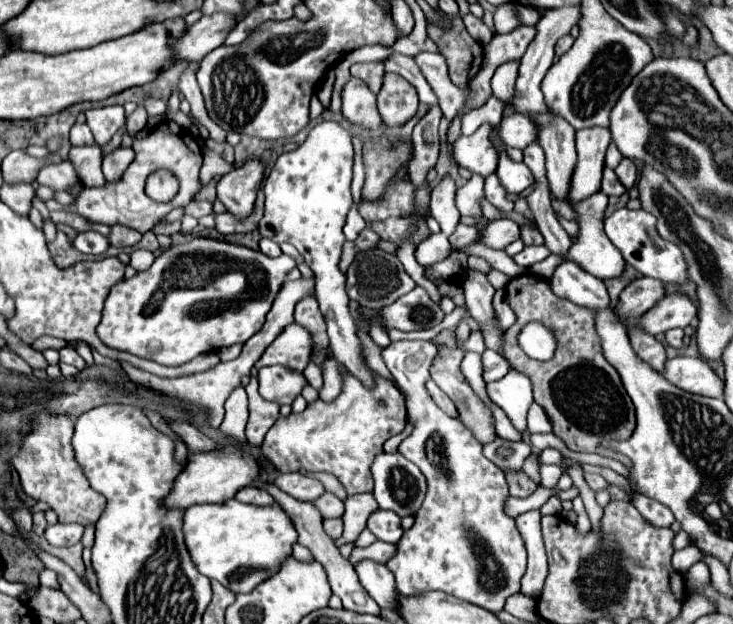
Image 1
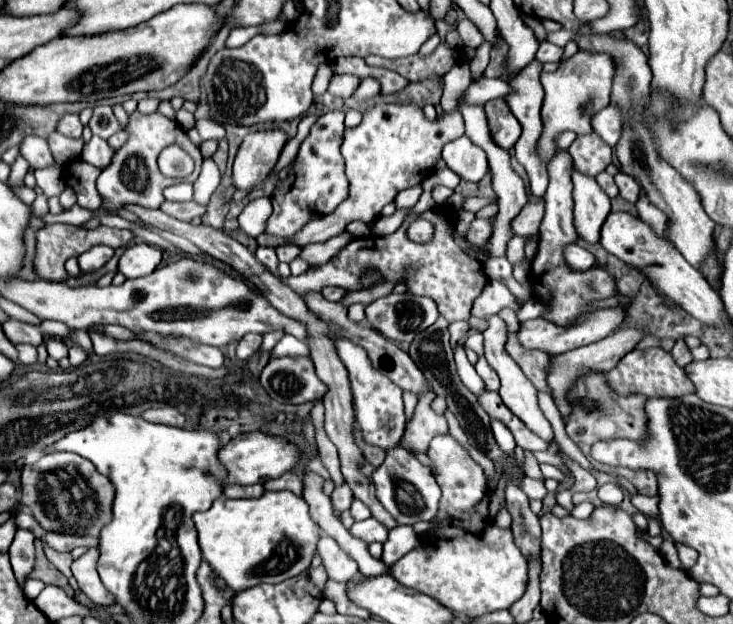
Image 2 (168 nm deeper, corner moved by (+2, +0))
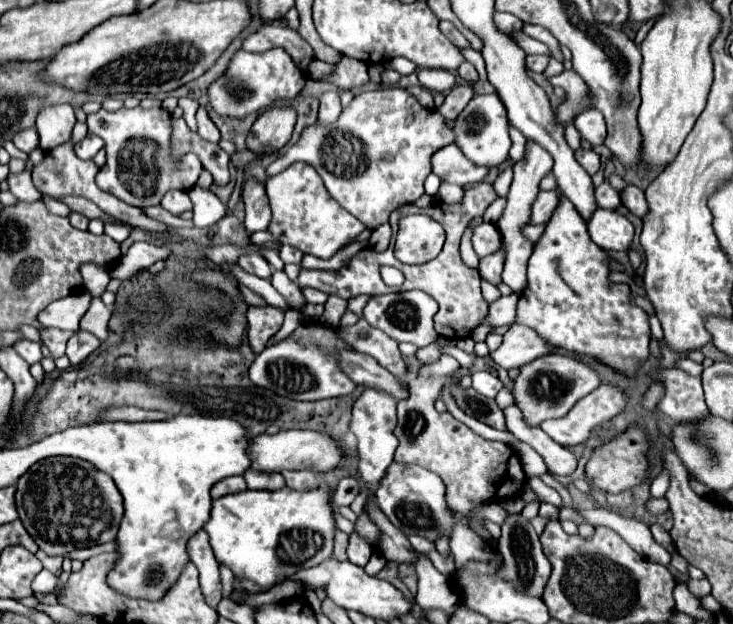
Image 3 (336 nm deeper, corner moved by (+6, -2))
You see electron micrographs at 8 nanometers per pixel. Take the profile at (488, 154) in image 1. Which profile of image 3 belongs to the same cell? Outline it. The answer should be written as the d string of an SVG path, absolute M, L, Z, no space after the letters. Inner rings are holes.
M453 143L443 149L439 149L433 155L433 173L445 181L445 183L455 183L461 187L469 187L475 183L481 183L487 175L487 167L481 167L473 161L469 161L463 151Z

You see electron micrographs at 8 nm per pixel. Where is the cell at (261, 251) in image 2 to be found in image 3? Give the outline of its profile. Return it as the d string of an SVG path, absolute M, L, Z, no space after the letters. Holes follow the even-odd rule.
M253 253L253 255L243 255L237 265L247 271L247 273L253 273L257 277L263 277L263 279L269 279L271 277L271 267L267 263L267 259L259 253Z

